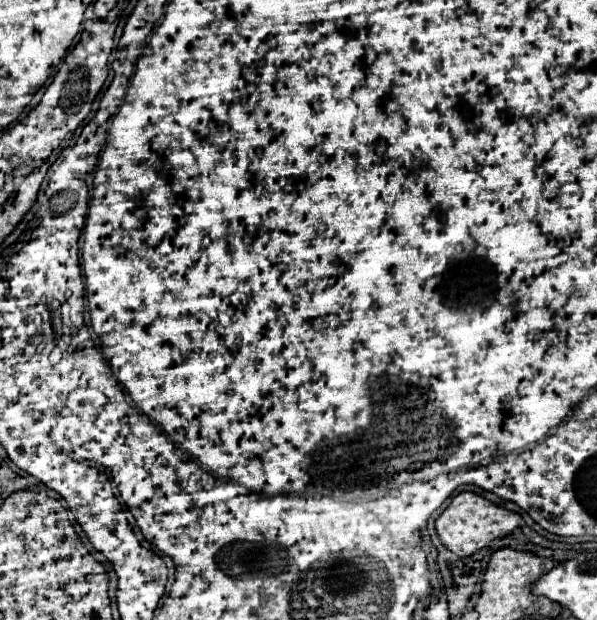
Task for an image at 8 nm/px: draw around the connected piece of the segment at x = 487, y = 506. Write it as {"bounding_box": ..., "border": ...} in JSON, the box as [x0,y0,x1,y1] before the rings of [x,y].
{"bounding_box":[436,491,520,557],"border":[[[464,491],[464,493],[456,495],[452,499],[452,503],[446,507],[446,511],[436,519],[436,533],[438,533],[440,543],[446,549],[450,549],[458,557],[468,557],[468,555],[476,553],[478,549],[486,547],[490,541],[504,537],[504,535],[510,535],[518,525],[520,525],[518,513],[512,513],[504,507],[498,507],[492,501],[488,501],[476,493]]]}

